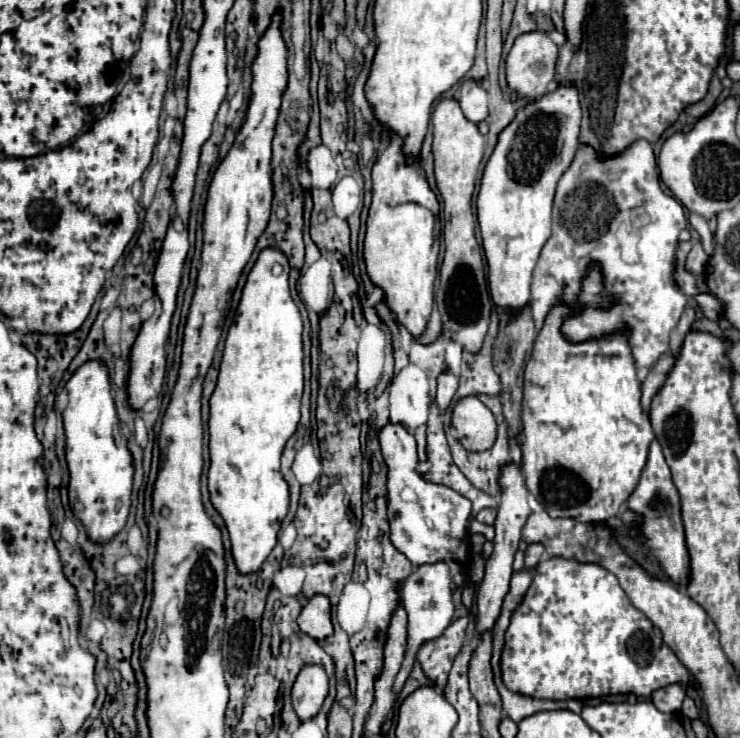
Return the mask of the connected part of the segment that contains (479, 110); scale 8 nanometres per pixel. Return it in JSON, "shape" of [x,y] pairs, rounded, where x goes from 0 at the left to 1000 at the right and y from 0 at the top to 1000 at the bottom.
{"shape":[[[630,108],[622,119],[622,136],[619,138],[622,138],[627,157],[635,165],[649,168],[651,163],[659,160],[659,125],[654,119],[649,119],[646,111]]]}

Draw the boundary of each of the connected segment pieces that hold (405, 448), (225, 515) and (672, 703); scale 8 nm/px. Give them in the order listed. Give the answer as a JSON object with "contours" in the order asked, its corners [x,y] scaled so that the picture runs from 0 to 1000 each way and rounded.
{"contours":[[[[522,575],[511,585],[519,626],[524,631],[524,705],[530,737],[551,753],[557,764],[584,764],[600,759],[608,767],[611,794],[630,791],[635,759],[635,678],[619,667],[576,653],[562,637],[562,596],[541,575]]],[[[357,336],[335,371],[316,436],[305,455],[295,520],[284,537],[284,680],[300,699],[311,734],[314,756],[324,778],[351,772],[373,740],[378,710],[389,694],[389,656],[378,645],[378,618],[386,596],[400,585],[405,572],[405,539],[411,526],[408,507],[408,431],[389,390],[392,358],[370,336]]],[[[905,927],[881,938],[881,954],[900,967],[916,967],[927,938],[919,927]]]]}

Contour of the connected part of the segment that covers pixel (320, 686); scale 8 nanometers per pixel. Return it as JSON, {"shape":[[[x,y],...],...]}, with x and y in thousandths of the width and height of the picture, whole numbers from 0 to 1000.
{"shape":[[[414,900],[403,911],[395,932],[395,954],[405,976],[424,973],[443,940],[443,916],[435,902]]]}

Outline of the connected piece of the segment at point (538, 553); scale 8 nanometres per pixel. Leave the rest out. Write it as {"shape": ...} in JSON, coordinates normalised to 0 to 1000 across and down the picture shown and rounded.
{"shape":[[[714,737],[714,743],[711,743],[711,770],[724,770],[724,764],[730,762],[730,756],[732,756],[732,751],[735,751],[735,740],[732,737]]]}

